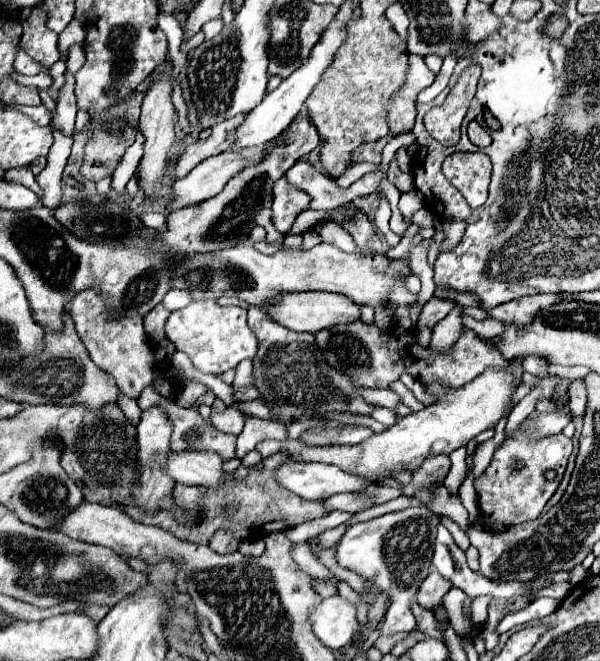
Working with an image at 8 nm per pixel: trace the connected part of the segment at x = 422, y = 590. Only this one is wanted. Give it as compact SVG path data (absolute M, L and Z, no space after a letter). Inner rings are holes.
M431 572L419 586L419 592L417 592L417 602L423 606L423 608L431 608L431 606L437 606L443 602L443 596L449 592L451 588L451 582L445 580L439 572Z

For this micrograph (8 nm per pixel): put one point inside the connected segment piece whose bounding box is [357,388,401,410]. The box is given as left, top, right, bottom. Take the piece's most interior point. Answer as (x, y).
(386, 398)

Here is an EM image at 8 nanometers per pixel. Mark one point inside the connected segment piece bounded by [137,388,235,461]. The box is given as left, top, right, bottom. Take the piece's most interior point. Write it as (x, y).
(190, 432)

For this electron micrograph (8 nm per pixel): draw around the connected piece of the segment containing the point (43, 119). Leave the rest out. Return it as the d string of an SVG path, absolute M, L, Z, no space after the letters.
M43 104L41 106L5 106L5 110L9 110L9 108L17 108L19 112L25 112L41 126L47 126L51 122L51 112Z

